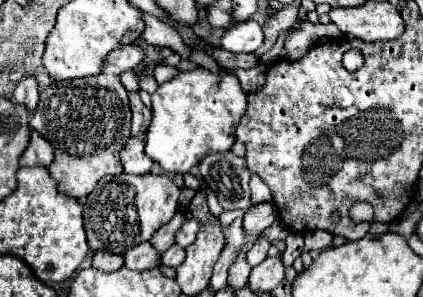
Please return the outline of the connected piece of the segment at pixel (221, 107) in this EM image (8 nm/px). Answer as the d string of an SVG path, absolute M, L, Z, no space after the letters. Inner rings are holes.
M200 67L192 71L180 71L172 81L165 82L152 93L152 121L146 131L146 155L152 161L160 163L162 169L168 173L188 173L206 155L216 151L228 151L234 145L236 125L240 123L244 111L246 111L246 93L242 91L236 77L216 75Z

